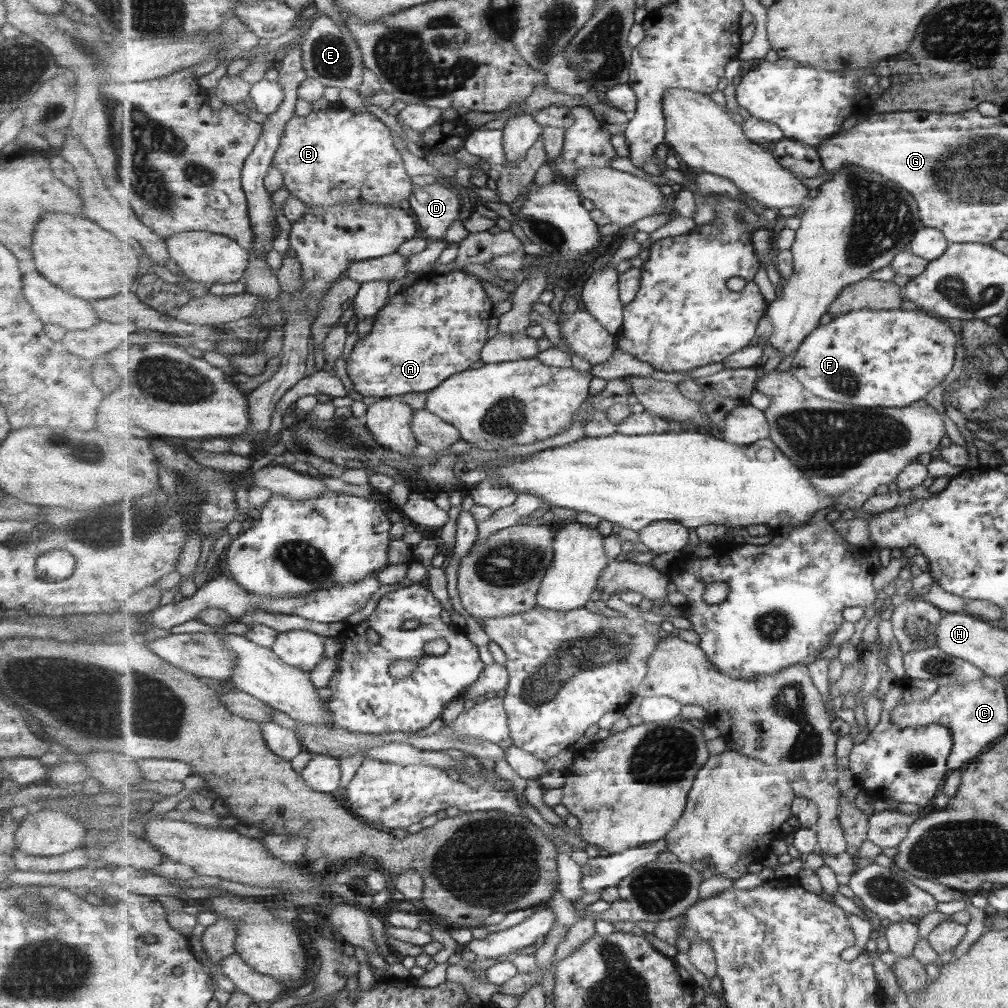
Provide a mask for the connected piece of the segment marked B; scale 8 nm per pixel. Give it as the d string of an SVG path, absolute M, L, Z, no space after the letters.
M330 105L308 116L293 116L284 128L273 166L283 173L284 187L289 194L308 206L333 206L336 202L358 200L377 206L399 206L403 200L409 200L416 188L405 168L403 155L395 148L389 126L369 112L351 111L338 105Z

